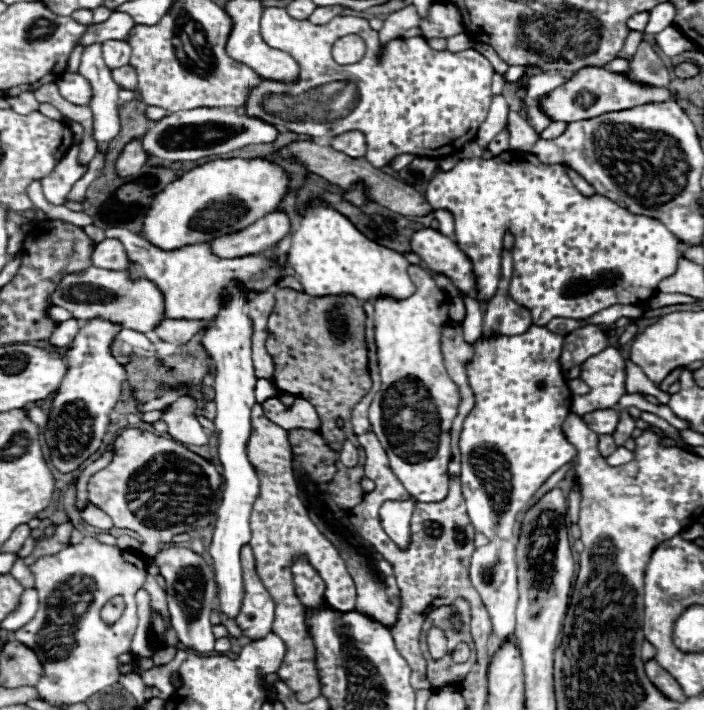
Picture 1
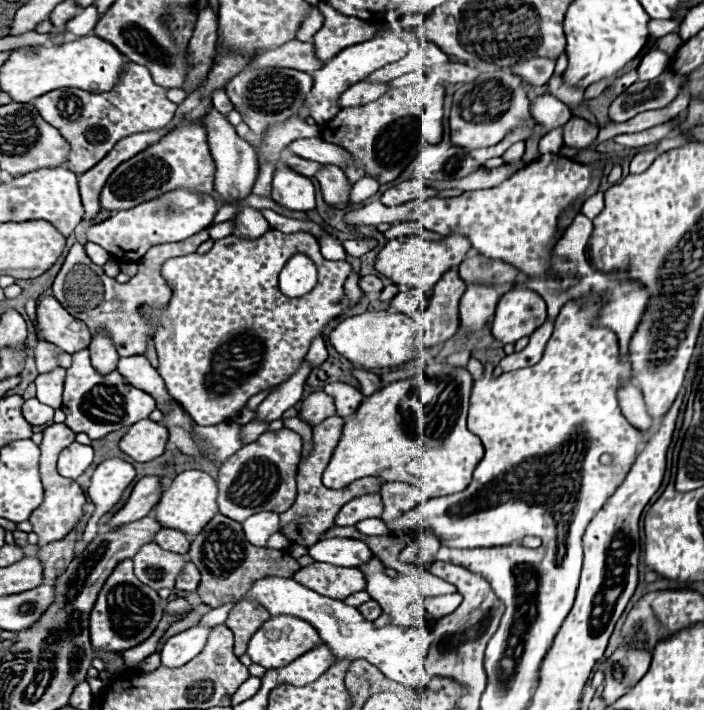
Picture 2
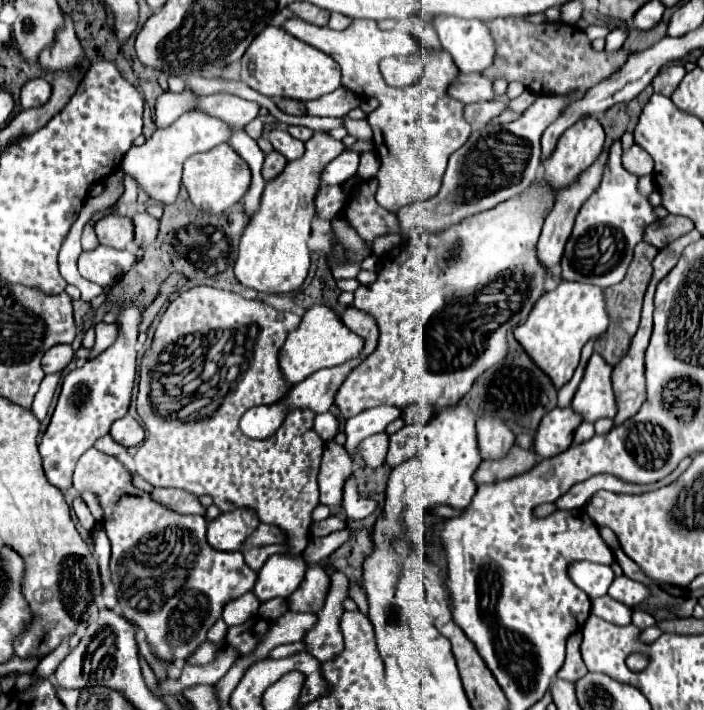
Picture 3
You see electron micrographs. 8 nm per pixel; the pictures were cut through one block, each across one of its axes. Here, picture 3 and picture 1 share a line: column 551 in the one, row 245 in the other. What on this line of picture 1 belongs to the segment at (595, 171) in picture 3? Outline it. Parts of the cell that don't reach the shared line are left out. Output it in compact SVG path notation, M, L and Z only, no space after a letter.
M272 212L258 220L256 224L244 228L242 232L226 234L212 240L212 252L220 258L238 258L246 254L262 252L268 246L280 242L286 234L292 232L292 222L284 212Z

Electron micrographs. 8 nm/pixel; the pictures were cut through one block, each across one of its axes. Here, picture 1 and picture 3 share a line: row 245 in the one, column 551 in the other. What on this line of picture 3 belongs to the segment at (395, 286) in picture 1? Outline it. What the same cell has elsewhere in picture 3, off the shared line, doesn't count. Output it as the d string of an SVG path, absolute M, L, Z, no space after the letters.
M560 282L552 292L540 296L528 320L514 330L514 336L530 354L530 358L560 388L572 378L580 362L580 352L584 344L604 334L608 324L610 324L610 314L606 308L604 288L592 284L578 284L578 282Z

